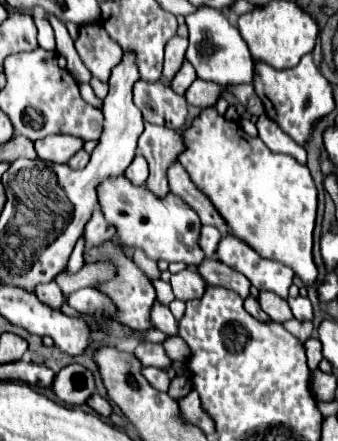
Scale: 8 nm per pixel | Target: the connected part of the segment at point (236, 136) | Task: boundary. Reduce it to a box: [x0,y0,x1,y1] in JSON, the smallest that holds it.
[178,108,318,284]

